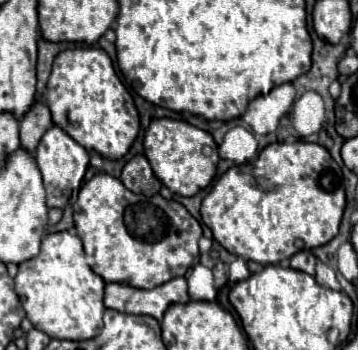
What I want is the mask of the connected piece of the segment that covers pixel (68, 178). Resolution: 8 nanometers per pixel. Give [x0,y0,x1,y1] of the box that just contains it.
[36,126,88,208]

